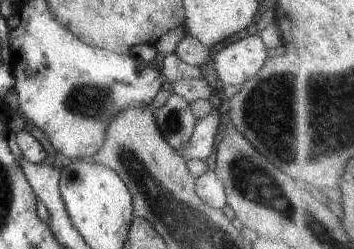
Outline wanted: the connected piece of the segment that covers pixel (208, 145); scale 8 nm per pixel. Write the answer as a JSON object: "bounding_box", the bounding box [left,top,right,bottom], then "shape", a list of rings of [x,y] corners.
{"bounding_box":[179,103,219,161],"shape":[[[217,103],[213,106],[213,111],[196,121],[194,132],[189,141],[184,145],[184,149],[179,152],[186,161],[191,159],[206,160],[214,150],[215,137],[219,131],[219,112]]]}

